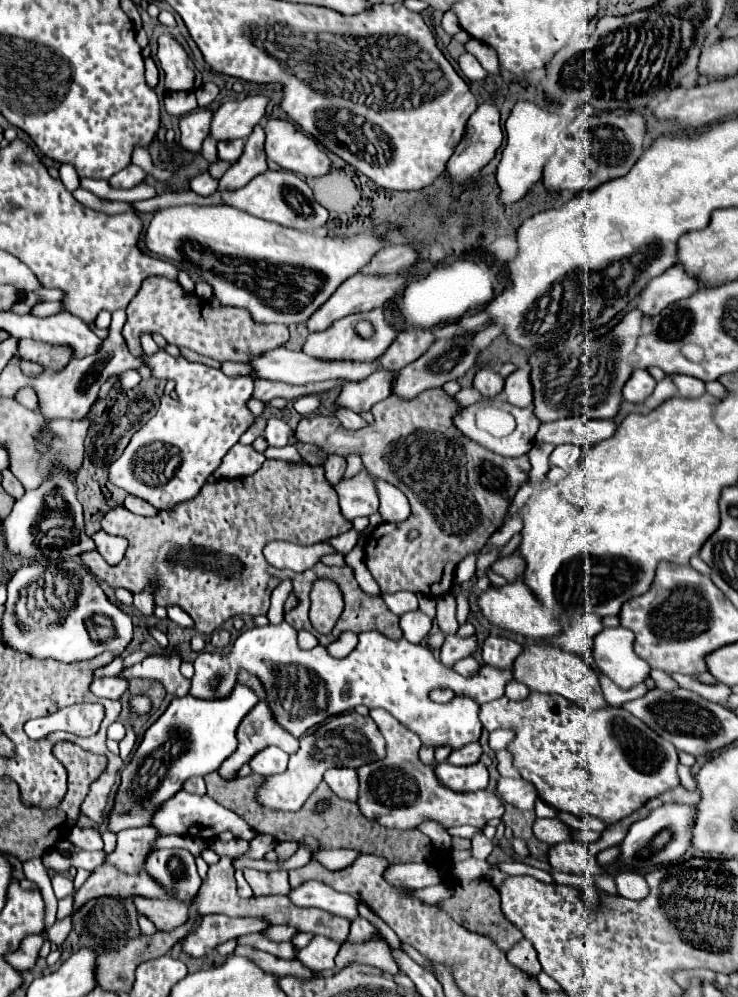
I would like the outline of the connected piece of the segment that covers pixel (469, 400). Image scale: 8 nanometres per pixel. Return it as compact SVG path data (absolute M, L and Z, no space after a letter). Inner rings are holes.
M471 388L459 390L453 398L455 398L455 400L457 400L457 404L461 404L461 406L469 406L469 404L475 404L475 402L483 400L483 396L481 396L477 390L471 390Z

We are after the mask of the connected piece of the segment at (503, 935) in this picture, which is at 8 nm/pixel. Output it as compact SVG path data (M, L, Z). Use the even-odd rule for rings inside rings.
M485 878L473 880L469 884L455 886L455 896L449 898L447 902L443 902L441 908L443 910L447 908L449 910L449 916L453 920L457 920L457 924L465 926L467 930L473 930L477 934L485 934L485 936L493 938L503 952L509 952L511 946L517 944L523 938L523 934L511 922L505 922L505 916L501 914L501 898L499 898L499 892L493 890L491 886L485 886Z

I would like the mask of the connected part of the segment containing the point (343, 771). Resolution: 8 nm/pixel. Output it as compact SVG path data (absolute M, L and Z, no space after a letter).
M331 768L325 772L325 782L329 788L343 800L355 802L357 800L357 772L353 768Z

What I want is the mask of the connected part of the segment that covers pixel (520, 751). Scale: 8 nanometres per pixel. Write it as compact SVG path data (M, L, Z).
M531 692L527 700L513 702L501 696L479 708L479 720L485 730L493 732L497 728L513 728L517 732L515 740L509 744L515 768L521 776L535 784L539 798L551 804L559 812L569 812L577 816L597 816L607 824L615 824L641 808L647 800L663 794L669 788L679 786L677 774L677 750L671 742L665 742L659 734L653 734L649 726L633 718L627 710L609 706L607 710L585 710L575 702L561 698L559 694L539 694Z

